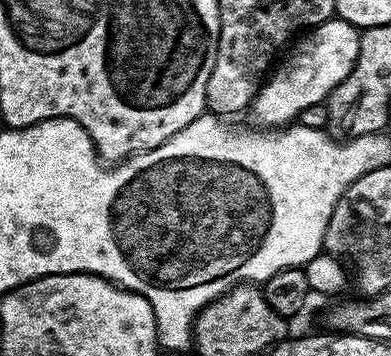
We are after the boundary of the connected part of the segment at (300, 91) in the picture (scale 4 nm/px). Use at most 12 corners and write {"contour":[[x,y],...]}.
{"contour":[[332,18],[296,39],[251,103],[290,125],[357,62],[360,29]]}

